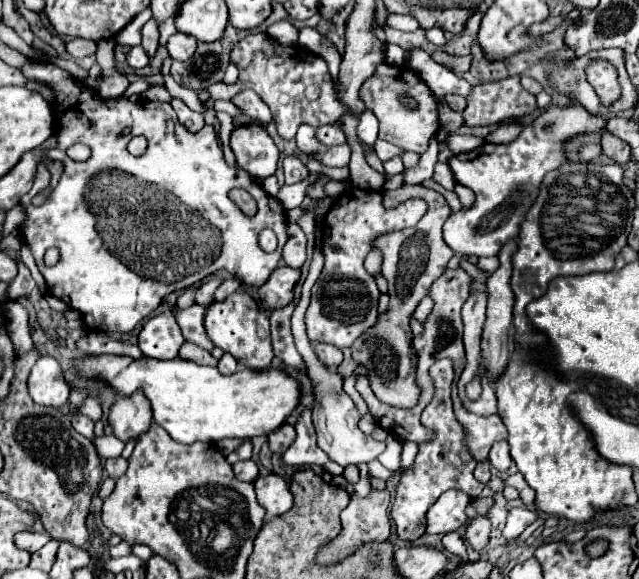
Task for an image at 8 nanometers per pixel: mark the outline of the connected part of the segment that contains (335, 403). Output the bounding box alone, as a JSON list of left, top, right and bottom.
[292,251,384,467]

